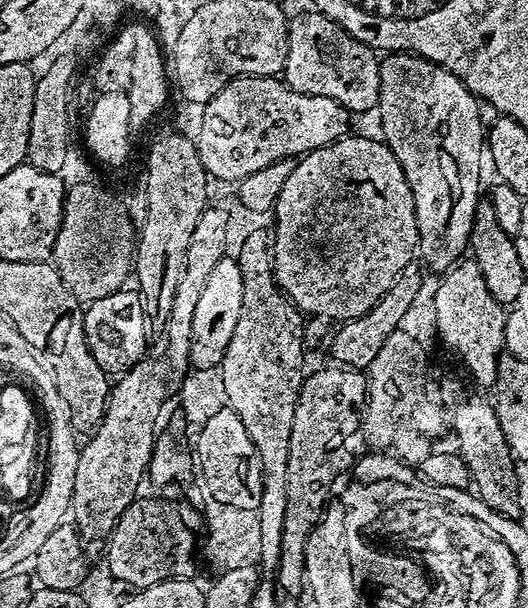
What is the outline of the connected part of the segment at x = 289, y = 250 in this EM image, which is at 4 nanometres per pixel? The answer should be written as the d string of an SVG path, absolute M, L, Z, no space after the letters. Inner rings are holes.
M348 136L341 142L334 145L324 146L322 149L314 150L297 163L291 164L279 176L280 180L275 180L272 188L272 195L269 197L268 208L265 209L262 218L264 225L264 237L268 244L264 247L264 263L268 266L266 278L268 285L284 305L296 316L301 324L317 323L318 326L327 328L328 318L337 319L337 324L347 325L349 323L359 323L367 315L372 315L378 301L390 289L397 277L406 269L408 263L413 262L418 251L420 234L418 233L418 221L414 213L414 197L410 191L410 185L406 181L406 173L402 173L402 165L394 157L394 153L383 141L370 141L368 139L354 140L353 136Z

